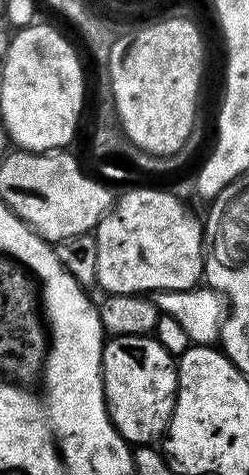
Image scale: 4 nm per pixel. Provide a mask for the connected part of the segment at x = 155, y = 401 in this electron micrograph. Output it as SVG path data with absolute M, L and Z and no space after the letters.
M143 334L110 337L101 352L105 406L114 428L130 444L156 443L168 431L173 406L177 403L177 363L168 348L155 339Z

